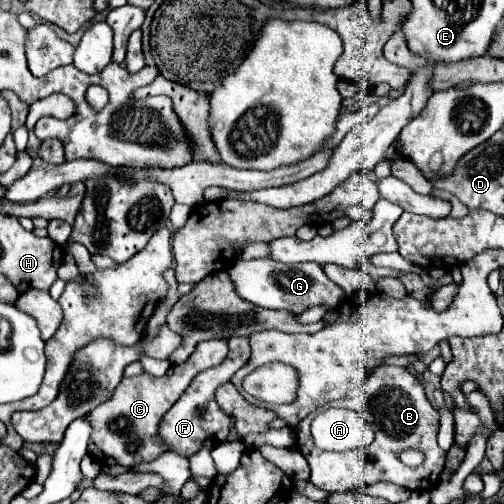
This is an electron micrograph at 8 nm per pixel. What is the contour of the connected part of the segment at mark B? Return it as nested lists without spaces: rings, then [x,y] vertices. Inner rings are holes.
[[[381,365],[373,371],[373,375],[367,377],[367,381],[363,383],[363,387],[351,391],[343,401],[343,405],[335,405],[335,407],[345,407],[345,409],[353,409],[357,411],[369,425],[371,429],[375,431],[375,441],[371,445],[367,445],[365,449],[359,449],[359,451],[345,451],[345,453],[329,453],[329,451],[321,451],[321,449],[315,449],[313,445],[313,437],[311,437],[311,431],[309,431],[309,425],[313,421],[315,415],[311,417],[305,417],[297,427],[295,427],[295,435],[297,435],[297,449],[305,455],[305,459],[309,461],[309,467],[311,467],[311,483],[323,491],[329,491],[329,493],[347,493],[347,491],[365,491],[369,485],[377,483],[377,481],[389,481],[389,483],[395,483],[399,487],[405,487],[409,491],[417,491],[417,489],[423,489],[423,491],[429,491],[433,487],[437,487],[439,483],[439,473],[443,471],[445,467],[445,451],[437,445],[437,431],[439,431],[439,413],[435,411],[435,407],[427,401],[425,397],[425,391],[423,391],[423,385],[419,383],[419,379],[415,375],[411,375],[407,369],[403,367],[393,367],[393,365]],[[407,447],[417,447],[425,453],[425,461],[423,465],[415,467],[415,469],[409,469],[405,467],[399,459],[397,459],[397,451],[401,449],[407,449]]]

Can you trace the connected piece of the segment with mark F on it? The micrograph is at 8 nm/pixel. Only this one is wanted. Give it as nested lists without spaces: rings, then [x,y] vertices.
[[[233,337],[229,339],[229,353],[225,357],[225,361],[217,367],[205,369],[203,373],[199,373],[191,387],[181,395],[181,399],[171,407],[171,411],[163,417],[161,425],[159,425],[159,435],[165,439],[165,443],[171,447],[171,451],[177,451],[179,455],[193,455],[199,451],[199,447],[203,447],[207,441],[213,441],[215,435],[219,433],[219,429],[223,425],[231,425],[231,417],[221,411],[221,407],[215,401],[215,389],[229,381],[233,377],[235,371],[239,371],[251,357],[251,347],[249,347],[249,339],[247,337]]]

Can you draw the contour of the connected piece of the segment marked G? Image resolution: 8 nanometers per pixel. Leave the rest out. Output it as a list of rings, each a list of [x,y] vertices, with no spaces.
[[[237,259],[227,269],[227,275],[235,287],[235,293],[241,299],[265,309],[285,309],[293,313],[303,313],[311,305],[327,305],[335,309],[345,297],[341,287],[337,287],[317,263],[285,265],[273,259],[251,259],[251,261]]]

